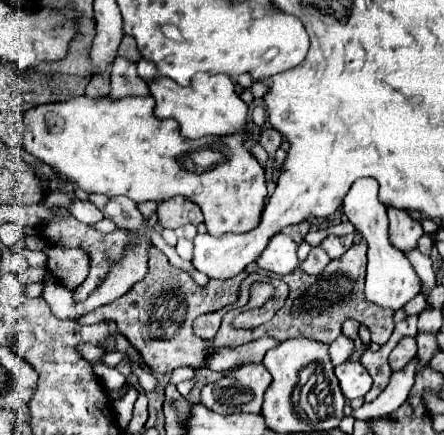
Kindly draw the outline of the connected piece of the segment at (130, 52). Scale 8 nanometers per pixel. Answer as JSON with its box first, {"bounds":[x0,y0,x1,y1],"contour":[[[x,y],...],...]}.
{"bounds":[119,36,141,62],"contour":[[[123,36],[123,40],[121,40],[121,46],[119,46],[119,56],[123,56],[123,58],[129,58],[131,62],[139,62],[139,60],[141,60],[141,54],[139,54],[139,50],[137,50],[137,46],[135,46],[133,38],[129,38],[129,36]]]}

